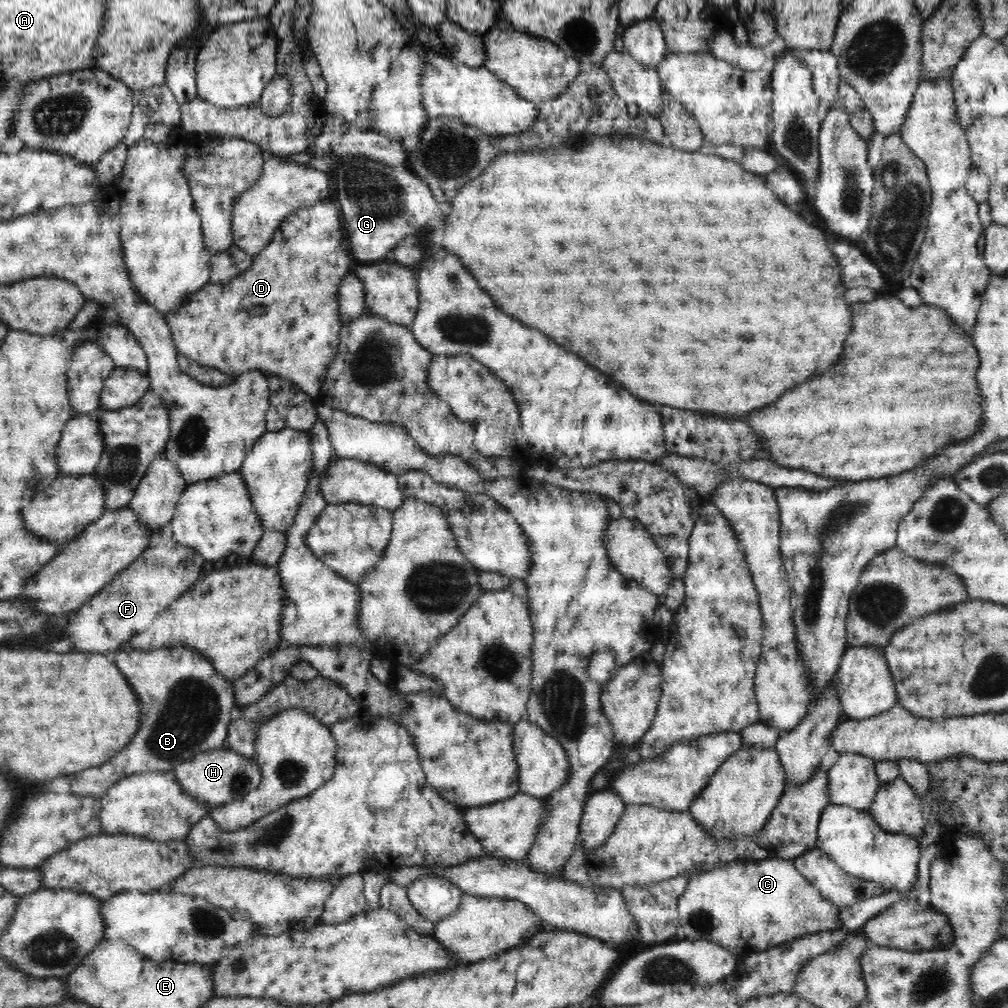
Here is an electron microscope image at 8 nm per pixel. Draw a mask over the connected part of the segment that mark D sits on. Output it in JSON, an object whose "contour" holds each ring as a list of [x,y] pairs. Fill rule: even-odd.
{"contour":[[[327,200],[325,202],[316,202],[314,206],[308,206],[308,208],[302,208],[296,210],[296,212],[292,212],[292,214],[284,218],[284,222],[277,228],[272,242],[270,242],[260,254],[255,256],[252,266],[244,271],[244,274],[232,278],[230,283],[206,284],[206,286],[194,293],[192,297],[188,298],[187,301],[184,301],[182,306],[166,313],[165,319],[171,328],[177,354],[190,358],[204,367],[218,369],[233,378],[234,376],[247,373],[248,371],[264,371],[268,374],[274,374],[294,382],[294,384],[298,385],[308,396],[318,401],[322,384],[324,384],[326,374],[328,374],[328,366],[334,363],[335,357],[337,356],[336,348],[338,348],[340,329],[343,325],[342,320],[340,320],[340,311],[338,311],[337,296],[339,294],[342,278],[354,270],[354,266],[352,266],[352,260],[354,259],[351,257],[351,254],[348,254],[348,252],[342,248],[342,238],[344,238],[346,233],[345,227],[341,224],[341,212],[339,209],[336,202]]]}

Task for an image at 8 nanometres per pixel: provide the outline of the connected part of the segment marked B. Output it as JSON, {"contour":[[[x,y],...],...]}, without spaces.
{"contour":[[[180,645],[151,651],[136,649],[134,652],[116,652],[116,664],[122,674],[128,678],[130,686],[140,698],[142,704],[142,726],[136,738],[110,762],[98,768],[84,770],[80,774],[70,776],[70,788],[74,794],[101,798],[101,796],[122,778],[130,774],[170,772],[182,762],[186,762],[199,752],[225,748],[230,726],[232,708],[236,705],[232,683],[224,678],[212,666],[206,657],[196,649]]]}

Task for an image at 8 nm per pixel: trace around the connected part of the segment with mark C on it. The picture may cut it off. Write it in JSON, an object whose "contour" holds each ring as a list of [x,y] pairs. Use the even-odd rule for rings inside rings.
{"contour":[[[780,856],[762,860],[738,859],[724,868],[714,868],[692,876],[678,901],[678,914],[686,939],[698,938],[715,942],[738,957],[762,952],[806,934],[831,932],[843,928],[840,918],[843,908],[825,899],[820,891],[799,873],[792,860]]]}

